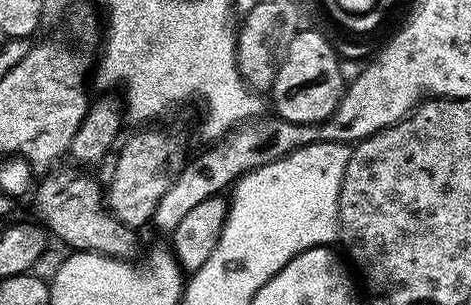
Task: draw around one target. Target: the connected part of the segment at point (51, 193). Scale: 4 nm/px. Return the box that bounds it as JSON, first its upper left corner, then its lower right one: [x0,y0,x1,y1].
[32,169,139,260]

